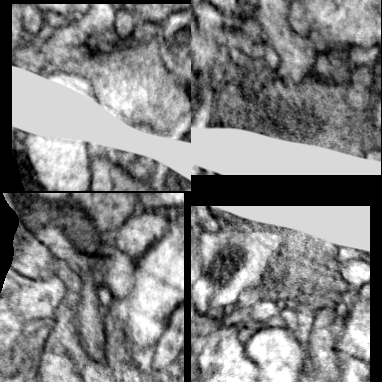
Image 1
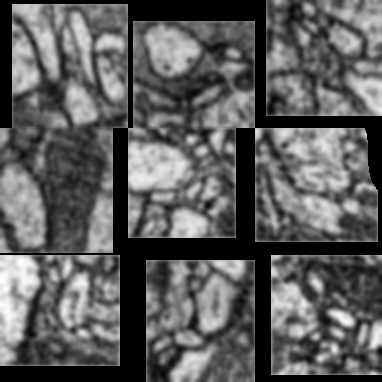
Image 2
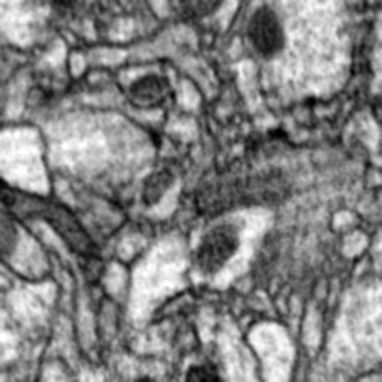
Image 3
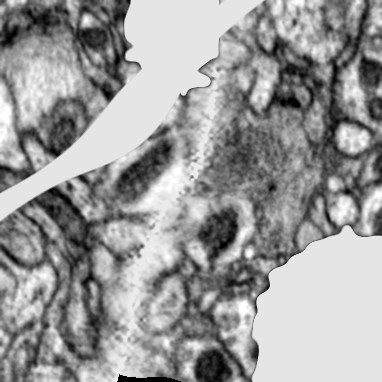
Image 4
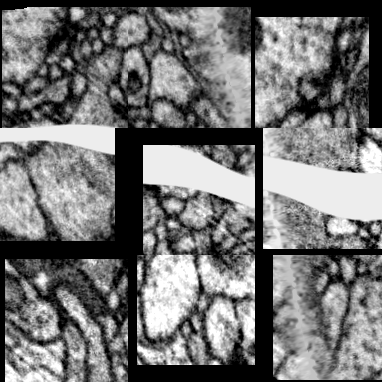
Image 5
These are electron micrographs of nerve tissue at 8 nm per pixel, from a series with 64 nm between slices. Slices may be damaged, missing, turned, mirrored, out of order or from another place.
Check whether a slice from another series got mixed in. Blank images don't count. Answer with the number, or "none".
2

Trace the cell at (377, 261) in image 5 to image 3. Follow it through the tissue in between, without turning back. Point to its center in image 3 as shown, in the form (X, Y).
(362, 267)

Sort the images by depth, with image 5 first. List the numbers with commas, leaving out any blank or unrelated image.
5, 3, 1, 4

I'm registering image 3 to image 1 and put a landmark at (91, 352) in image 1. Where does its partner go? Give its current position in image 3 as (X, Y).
(85, 354)

